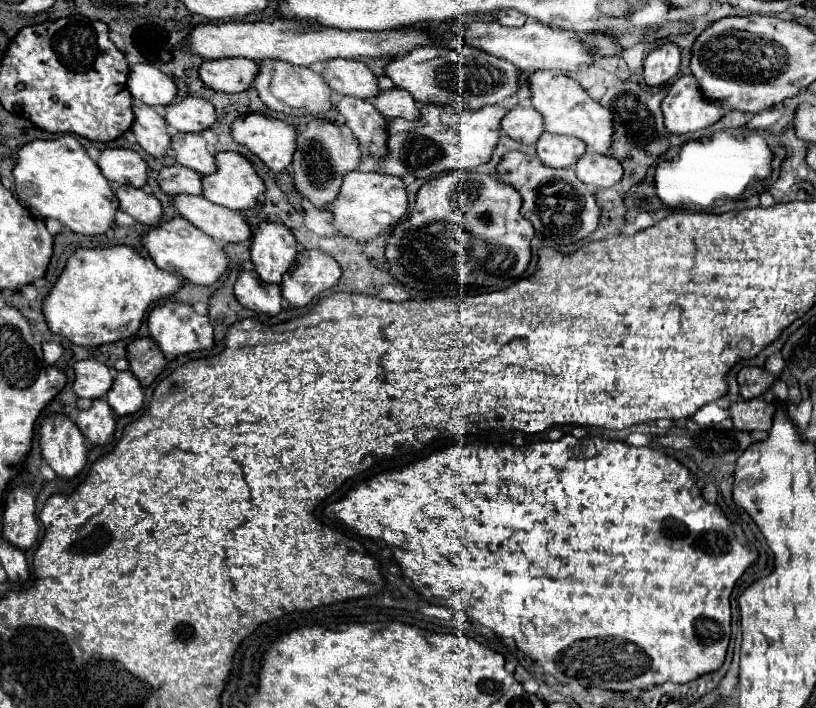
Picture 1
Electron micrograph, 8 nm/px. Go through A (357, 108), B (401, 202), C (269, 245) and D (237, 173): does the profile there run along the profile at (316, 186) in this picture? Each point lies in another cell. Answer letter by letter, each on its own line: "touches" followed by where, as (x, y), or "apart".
A: touches (354, 135)
B: touches (339, 187)
C: apart
D: apart

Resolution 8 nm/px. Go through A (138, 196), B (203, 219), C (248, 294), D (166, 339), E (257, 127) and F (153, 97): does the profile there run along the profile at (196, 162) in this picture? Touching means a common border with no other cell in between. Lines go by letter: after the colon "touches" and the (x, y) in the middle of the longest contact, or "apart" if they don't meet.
A: apart
B: apart
C: apart
D: apart
E: apart
F: apart

